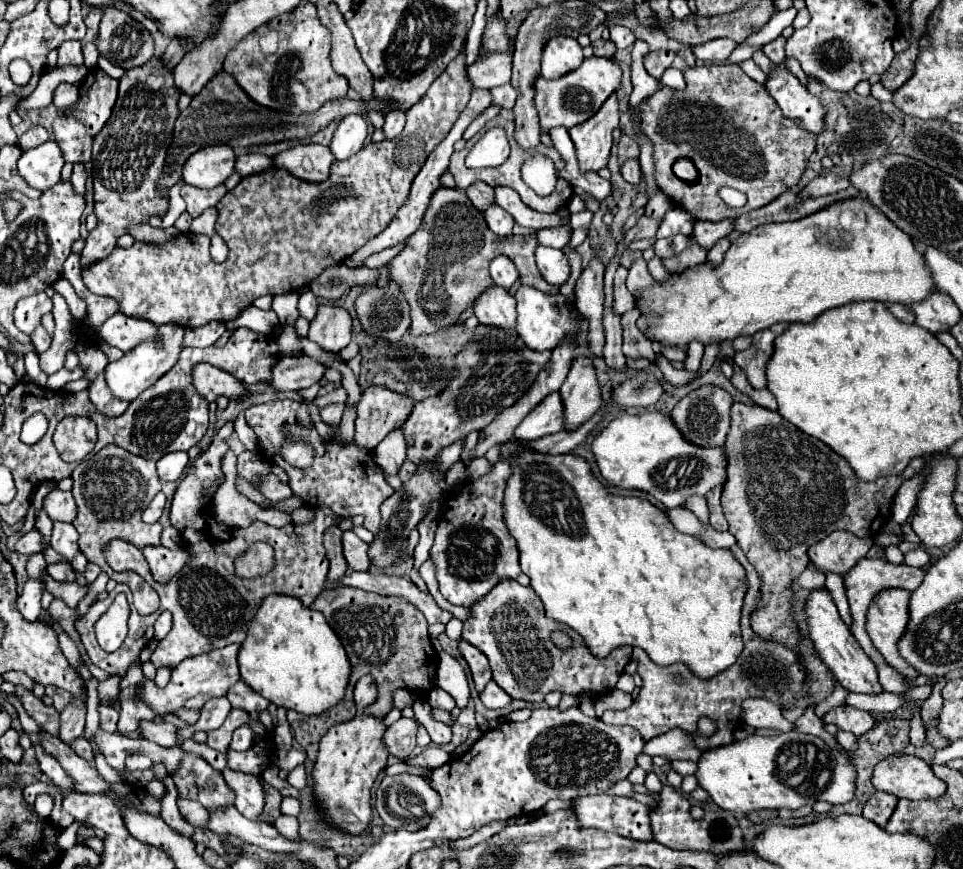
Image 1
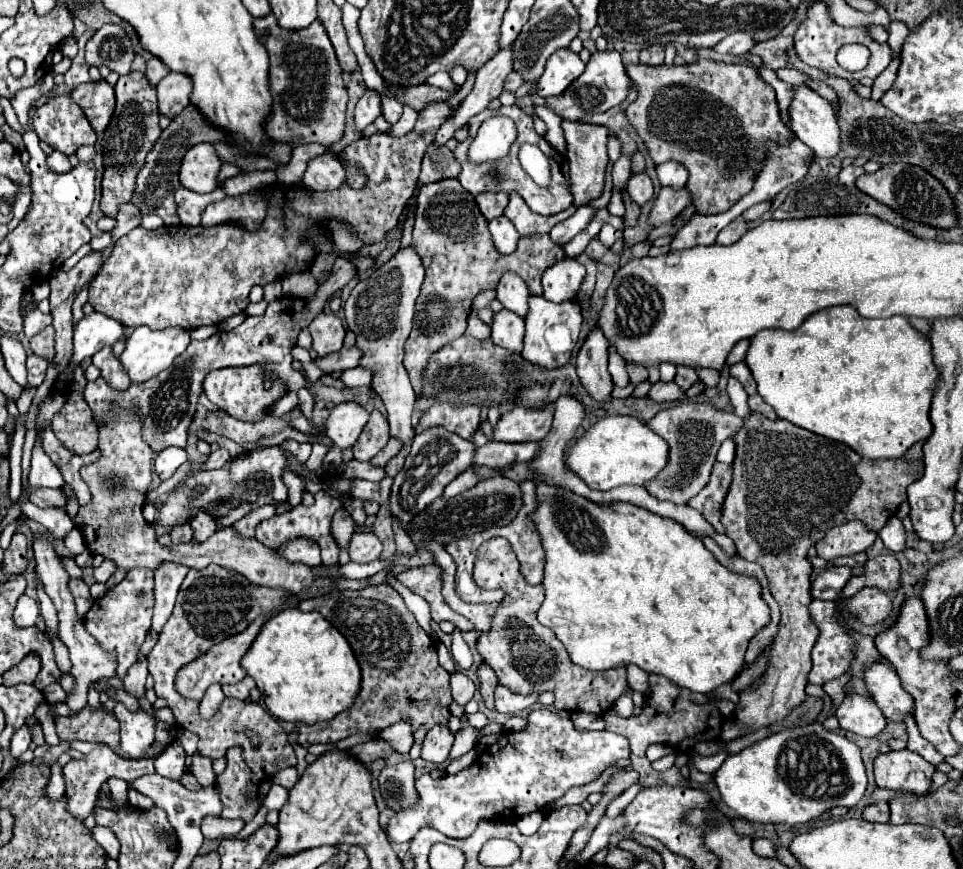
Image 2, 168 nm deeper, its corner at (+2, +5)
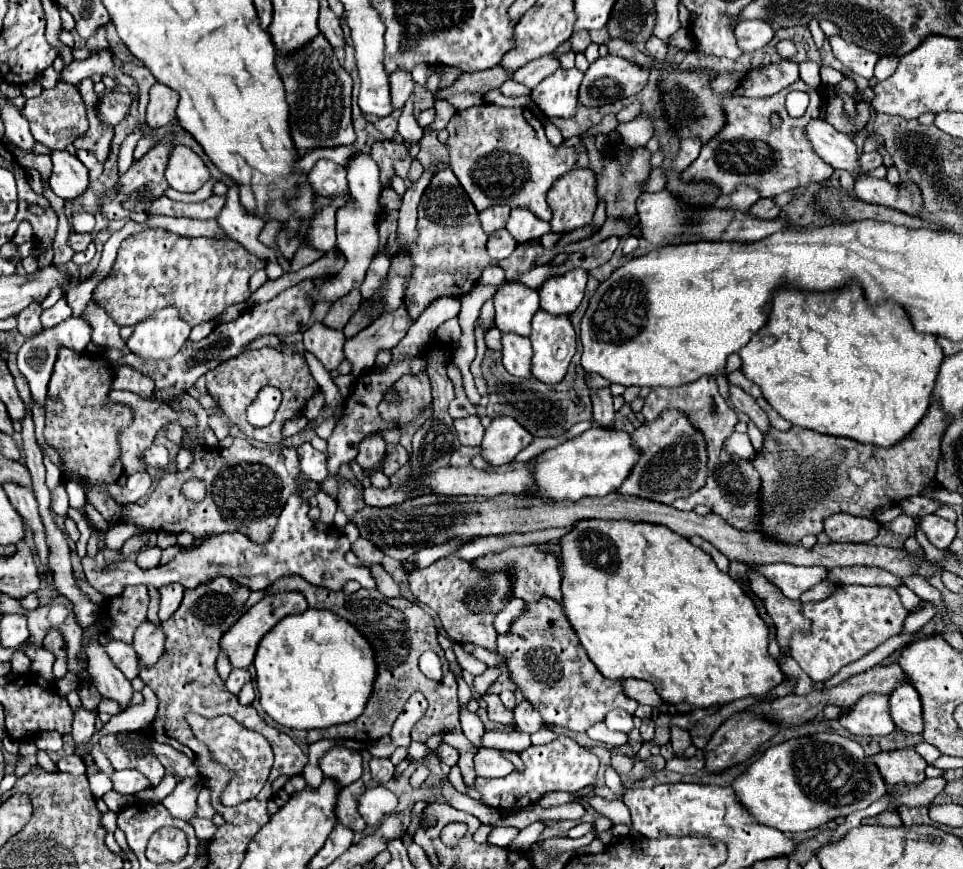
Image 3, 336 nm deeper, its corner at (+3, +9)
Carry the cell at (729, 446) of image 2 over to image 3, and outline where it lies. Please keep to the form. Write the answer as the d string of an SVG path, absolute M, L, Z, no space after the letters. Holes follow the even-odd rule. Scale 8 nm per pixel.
M734 432L728 440L726 440L726 450L730 454L738 454L740 458L752 458L754 456L754 448L750 444L750 438L748 434L740 434L740 432Z

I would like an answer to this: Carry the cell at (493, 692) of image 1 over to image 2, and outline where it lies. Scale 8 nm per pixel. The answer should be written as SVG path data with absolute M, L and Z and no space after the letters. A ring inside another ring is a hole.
M501 684L495 688L495 710L503 712L503 714L523 712L523 710L531 708L533 704L537 704L537 700L539 700L539 694L519 696L519 694L513 694L511 690L507 690Z

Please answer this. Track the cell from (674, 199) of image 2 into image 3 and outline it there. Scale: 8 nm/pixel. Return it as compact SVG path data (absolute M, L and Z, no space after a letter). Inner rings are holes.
M804 80L790 84L770 98L724 98L722 110L726 124L714 138L710 138L702 146L700 156L688 166L688 170L684 170L684 180L710 180L722 190L722 194L730 194L736 184L744 182L756 186L762 196L778 196L810 182L826 182L832 176L834 168L828 166L812 150L812 144L806 138L806 126L812 118L820 118L820 106L824 100L826 96L822 96L820 88L810 88ZM792 90L810 94L810 104L802 118L788 116L784 108L786 94ZM772 114L778 114L782 118L782 124L778 128L772 128L770 124Z

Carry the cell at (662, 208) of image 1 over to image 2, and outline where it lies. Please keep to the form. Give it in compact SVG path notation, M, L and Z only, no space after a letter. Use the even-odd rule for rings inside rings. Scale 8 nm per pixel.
M667 162L667 164L657 166L657 176L659 176L661 186L681 190L687 184L687 170L679 162Z

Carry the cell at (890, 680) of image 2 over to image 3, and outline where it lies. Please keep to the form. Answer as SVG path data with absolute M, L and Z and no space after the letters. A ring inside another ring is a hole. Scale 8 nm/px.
M902 684L890 694L890 714L900 730L922 734L922 702L916 688L912 688L910 684Z

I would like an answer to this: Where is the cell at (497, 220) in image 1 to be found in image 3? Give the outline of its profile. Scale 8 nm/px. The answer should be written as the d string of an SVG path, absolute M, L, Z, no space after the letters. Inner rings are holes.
M504 228L490 234L490 238L488 238L488 254L496 260L508 258L514 252L514 248L516 248L516 240Z

